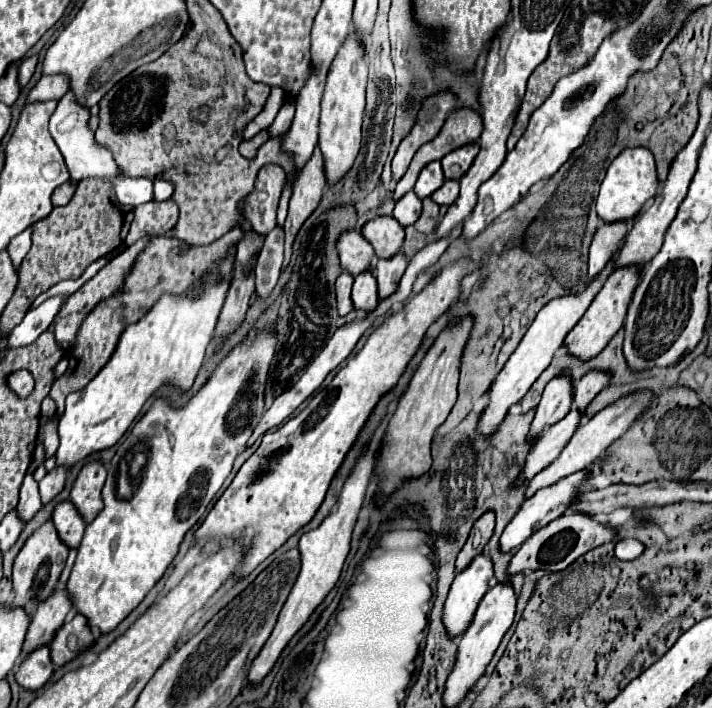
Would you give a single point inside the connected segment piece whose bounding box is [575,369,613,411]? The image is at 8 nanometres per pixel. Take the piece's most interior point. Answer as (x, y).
(585, 389)

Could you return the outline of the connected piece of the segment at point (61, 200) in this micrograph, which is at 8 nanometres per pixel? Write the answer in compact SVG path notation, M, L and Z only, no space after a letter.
M67 181L67 183L63 183L61 187L57 187L55 193L53 193L53 205L55 205L55 207L57 207L57 205L67 205L67 203L71 201L75 189L77 189L77 185L75 185L73 181Z

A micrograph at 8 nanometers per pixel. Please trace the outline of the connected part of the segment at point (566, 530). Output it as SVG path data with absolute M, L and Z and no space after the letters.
M565 511L559 519L551 521L547 527L541 527L537 533L533 533L521 547L519 551L513 555L511 563L509 563L509 573L519 573L525 569L545 569L545 571L563 571L567 569L575 559L579 559L583 553L587 553L589 549L595 549L603 543L609 543L613 539L617 539L619 531L609 527L607 523L601 523L597 519L593 519L589 513L581 513L581 511Z

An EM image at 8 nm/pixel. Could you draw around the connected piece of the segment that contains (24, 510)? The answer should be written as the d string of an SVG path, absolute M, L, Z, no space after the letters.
M27 473L21 489L19 489L19 515L23 515L23 521L29 521L41 507L41 497L37 489L37 481L33 479L33 473Z

